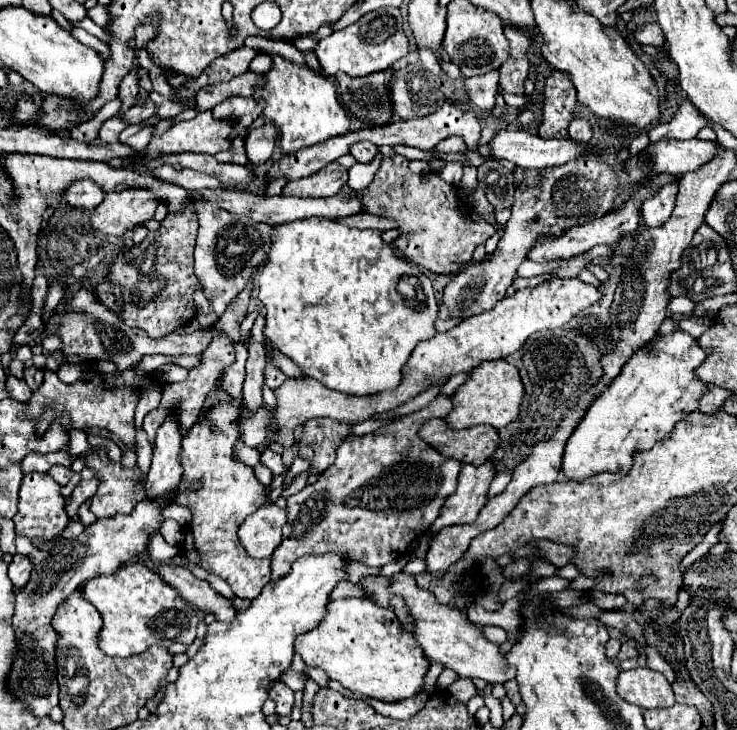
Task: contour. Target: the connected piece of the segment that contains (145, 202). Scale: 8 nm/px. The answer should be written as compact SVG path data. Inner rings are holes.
M138 187L122 193L106 193L104 201L92 213L92 227L104 235L122 237L138 223L152 219L158 203L156 193Z

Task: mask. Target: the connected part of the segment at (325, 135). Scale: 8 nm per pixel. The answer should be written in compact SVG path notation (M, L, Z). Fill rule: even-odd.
M272 55L272 67L266 73L266 83L254 91L254 97L262 97L266 101L264 117L280 127L280 147L284 153L294 153L300 147L348 133L350 119L338 103L334 83L322 73L312 71L308 65L296 65L280 55Z

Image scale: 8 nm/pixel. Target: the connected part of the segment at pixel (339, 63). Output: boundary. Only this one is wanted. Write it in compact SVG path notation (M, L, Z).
M396 7L370 11L362 15L354 25L348 25L346 29L334 31L332 35L320 39L314 53L326 77L336 75L338 71L350 77L362 77L374 71L384 71L408 53L408 39L402 31L402 13Z

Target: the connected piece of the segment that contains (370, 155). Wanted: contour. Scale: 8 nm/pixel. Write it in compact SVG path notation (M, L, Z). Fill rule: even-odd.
M360 141L360 143L352 145L350 153L352 153L352 157L354 157L358 163L370 163L370 161L378 155L378 147L372 145L372 143L368 143L368 141Z

